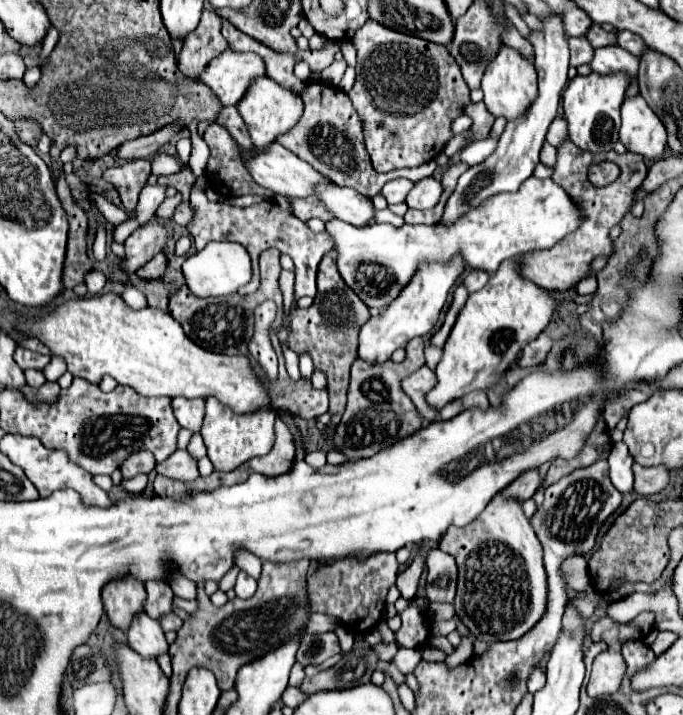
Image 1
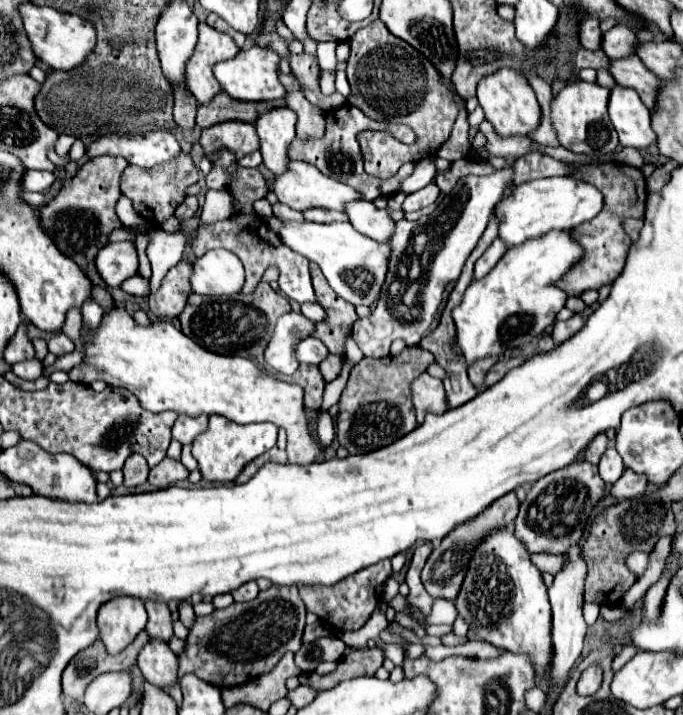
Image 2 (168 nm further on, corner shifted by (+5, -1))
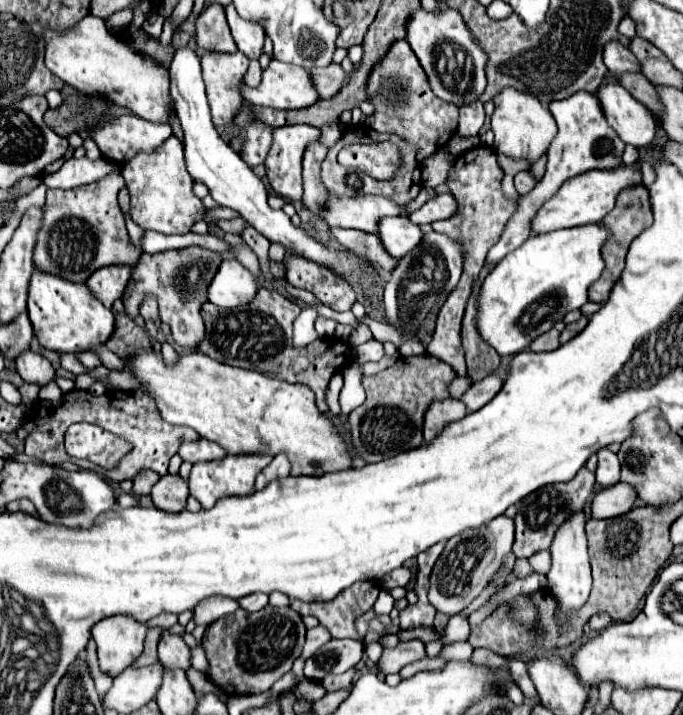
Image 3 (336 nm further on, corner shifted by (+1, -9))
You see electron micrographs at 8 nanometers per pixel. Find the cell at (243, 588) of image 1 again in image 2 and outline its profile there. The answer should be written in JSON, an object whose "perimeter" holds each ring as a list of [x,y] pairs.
{"perimeter":[[[250,581],[250,583],[244,583],[242,587],[238,587],[238,589],[232,593],[232,597],[234,597],[234,601],[242,601],[242,603],[244,603],[244,601],[256,599],[258,593],[260,593],[258,585],[256,585],[254,581]]]}

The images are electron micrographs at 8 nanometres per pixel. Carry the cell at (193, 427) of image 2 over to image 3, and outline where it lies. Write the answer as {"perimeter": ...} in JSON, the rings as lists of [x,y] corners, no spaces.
{"perimeter":[[[204,437],[196,439],[196,441],[184,441],[178,449],[178,455],[184,459],[184,461],[190,461],[190,463],[198,463],[198,461],[214,461],[214,459],[222,459],[226,455],[226,451],[218,445],[218,443],[212,443]]]}

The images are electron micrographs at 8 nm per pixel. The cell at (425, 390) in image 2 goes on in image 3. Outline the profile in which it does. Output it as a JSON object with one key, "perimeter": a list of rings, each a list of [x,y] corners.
{"perimeter":[[[458,399],[434,401],[424,415],[424,441],[430,443],[434,439],[434,435],[440,431],[440,427],[444,427],[446,423],[458,421],[464,415],[466,415],[466,407]]]}

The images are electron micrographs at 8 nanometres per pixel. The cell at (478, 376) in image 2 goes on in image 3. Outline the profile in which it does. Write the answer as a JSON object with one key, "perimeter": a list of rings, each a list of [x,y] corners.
{"perimeter":[[[488,267],[482,269],[480,273],[480,279],[472,291],[472,297],[468,301],[468,307],[466,307],[466,315],[464,315],[464,321],[462,321],[462,347],[466,351],[466,365],[468,365],[468,377],[478,383],[480,379],[484,379],[486,375],[494,373],[498,367],[500,367],[500,355],[482,341],[478,329],[476,329],[476,295],[478,295],[478,289],[480,289],[480,283],[482,279],[488,275]]]}

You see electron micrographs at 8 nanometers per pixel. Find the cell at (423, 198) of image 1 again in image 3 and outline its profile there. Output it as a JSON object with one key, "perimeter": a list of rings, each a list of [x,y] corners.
{"perimeter":[[[440,193],[432,199],[428,199],[418,211],[414,211],[410,215],[410,221],[416,225],[424,225],[424,223],[434,223],[438,219],[448,219],[452,217],[456,211],[456,199],[452,193]]]}

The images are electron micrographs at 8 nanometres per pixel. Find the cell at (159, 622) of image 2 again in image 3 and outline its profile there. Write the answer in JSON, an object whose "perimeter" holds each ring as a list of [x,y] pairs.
{"perimeter":[[[168,629],[162,631],[158,643],[158,659],[168,669],[188,669],[190,667],[190,647],[182,641],[180,635],[170,633]]]}

